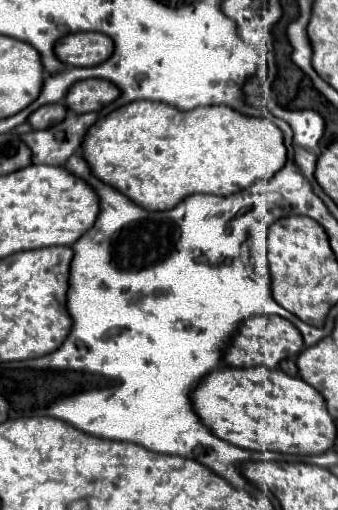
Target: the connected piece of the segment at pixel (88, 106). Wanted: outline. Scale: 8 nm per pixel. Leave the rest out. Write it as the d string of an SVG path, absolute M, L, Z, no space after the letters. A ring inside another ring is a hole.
M85 79L85 81L77 81L69 89L65 97L65 105L73 113L89 113L89 111L99 111L101 107L113 103L119 95L121 91L111 81Z

